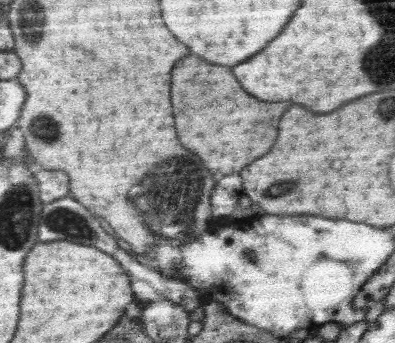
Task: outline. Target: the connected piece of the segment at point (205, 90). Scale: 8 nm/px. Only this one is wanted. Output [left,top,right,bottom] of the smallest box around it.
[174,55,292,179]

